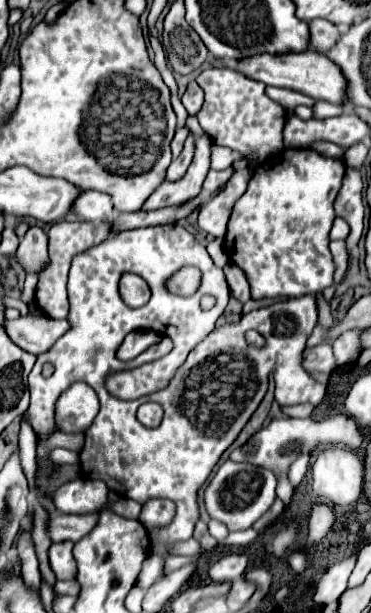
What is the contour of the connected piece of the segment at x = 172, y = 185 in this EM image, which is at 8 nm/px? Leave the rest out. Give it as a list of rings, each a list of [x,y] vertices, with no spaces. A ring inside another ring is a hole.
[[[207,136],[197,138],[197,150],[195,158],[187,170],[187,174],[181,180],[165,182],[161,190],[151,194],[149,202],[145,202],[145,210],[159,210],[167,206],[181,206],[193,198],[199,196],[203,180],[209,172],[209,146],[211,140]]]

